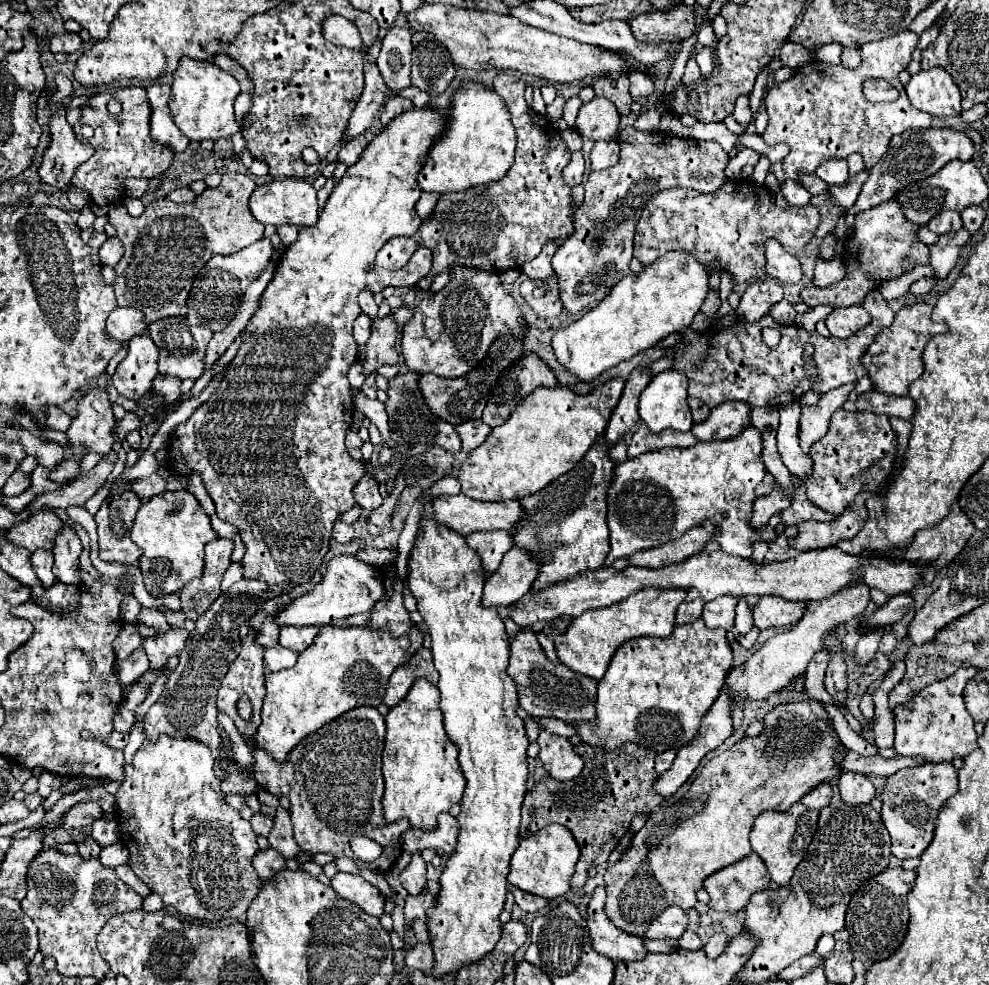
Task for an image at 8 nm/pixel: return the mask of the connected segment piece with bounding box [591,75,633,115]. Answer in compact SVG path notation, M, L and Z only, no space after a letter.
M621 75L619 79L595 79L593 81L593 91L597 97L605 97L609 99L621 115L627 115L629 113L629 107L631 107L631 95L629 95L629 79L627 75Z

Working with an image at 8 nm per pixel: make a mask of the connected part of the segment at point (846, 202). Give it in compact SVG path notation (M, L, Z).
M863 169L859 173L855 173L855 175L849 175L849 179L845 183L831 187L833 201L839 203L843 209L849 209L857 201L857 195L859 195L863 183L867 181L867 177L869 177L869 171Z

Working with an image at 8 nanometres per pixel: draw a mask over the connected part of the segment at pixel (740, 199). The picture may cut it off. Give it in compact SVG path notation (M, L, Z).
M729 179L729 183L725 183L725 187L719 187L713 193L697 193L693 189L665 189L661 193L657 193L645 207L645 211L641 213L641 219L637 221L637 229L635 229L635 257L647 267L649 263L653 263L657 257L669 253L669 251L685 251L691 253L699 263L705 265L707 271L711 271L711 267L717 261L717 269L719 271L727 271L733 277L735 283L734 291L745 290L747 287L745 281L753 279L763 279L767 275L765 271L765 241L767 239L777 239L783 247L799 251L803 249L811 237L815 235L817 223L821 221L819 211L817 209L809 209L805 207L789 207L789 209L781 209L771 191L765 185L757 185L755 181L747 181L747 179Z

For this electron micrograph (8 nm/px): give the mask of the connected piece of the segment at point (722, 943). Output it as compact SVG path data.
M717 933L717 935L713 935L711 939L709 939L709 943L703 947L703 951L705 951L705 955L709 957L709 959L715 959L715 957L719 957L723 951L725 951L725 947L727 947L727 939L725 939L725 935L723 933Z

